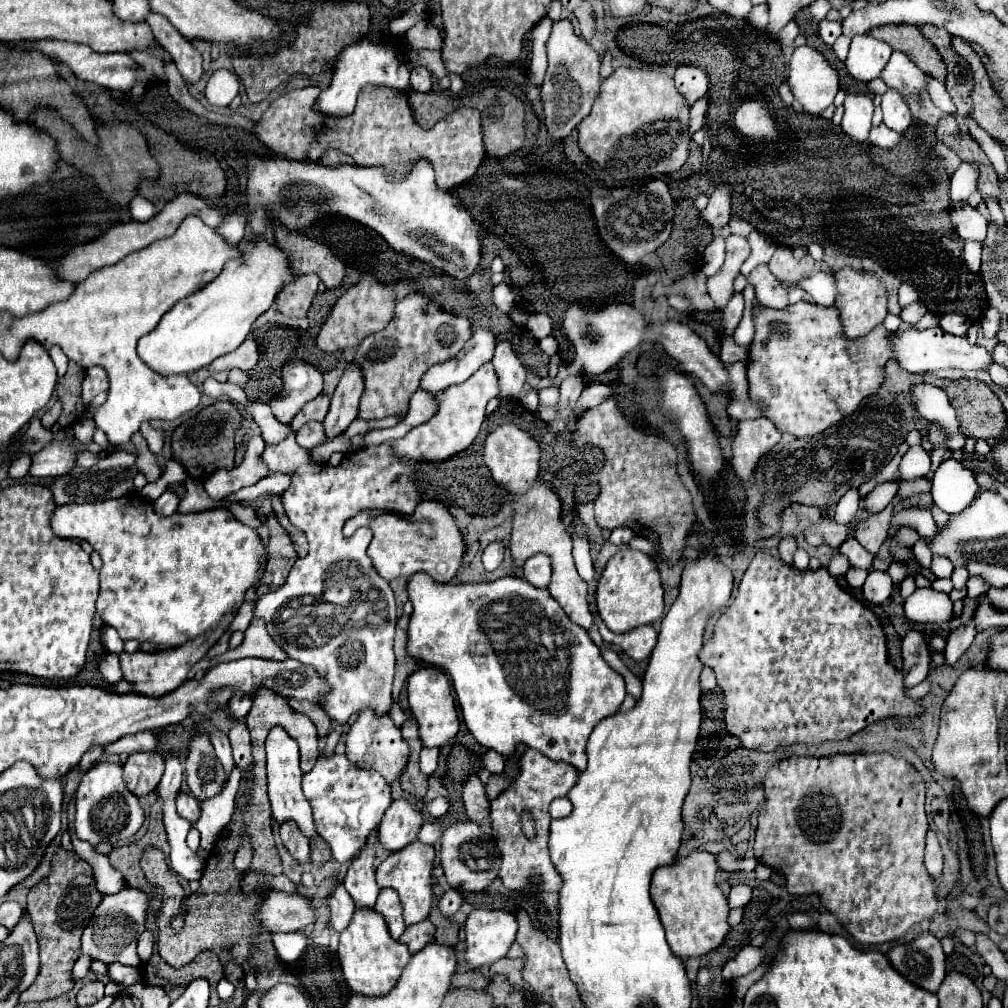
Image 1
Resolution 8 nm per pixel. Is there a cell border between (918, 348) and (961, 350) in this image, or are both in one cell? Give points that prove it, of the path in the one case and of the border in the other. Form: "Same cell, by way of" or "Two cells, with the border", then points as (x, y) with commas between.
Same cell, by way of (940, 347)

